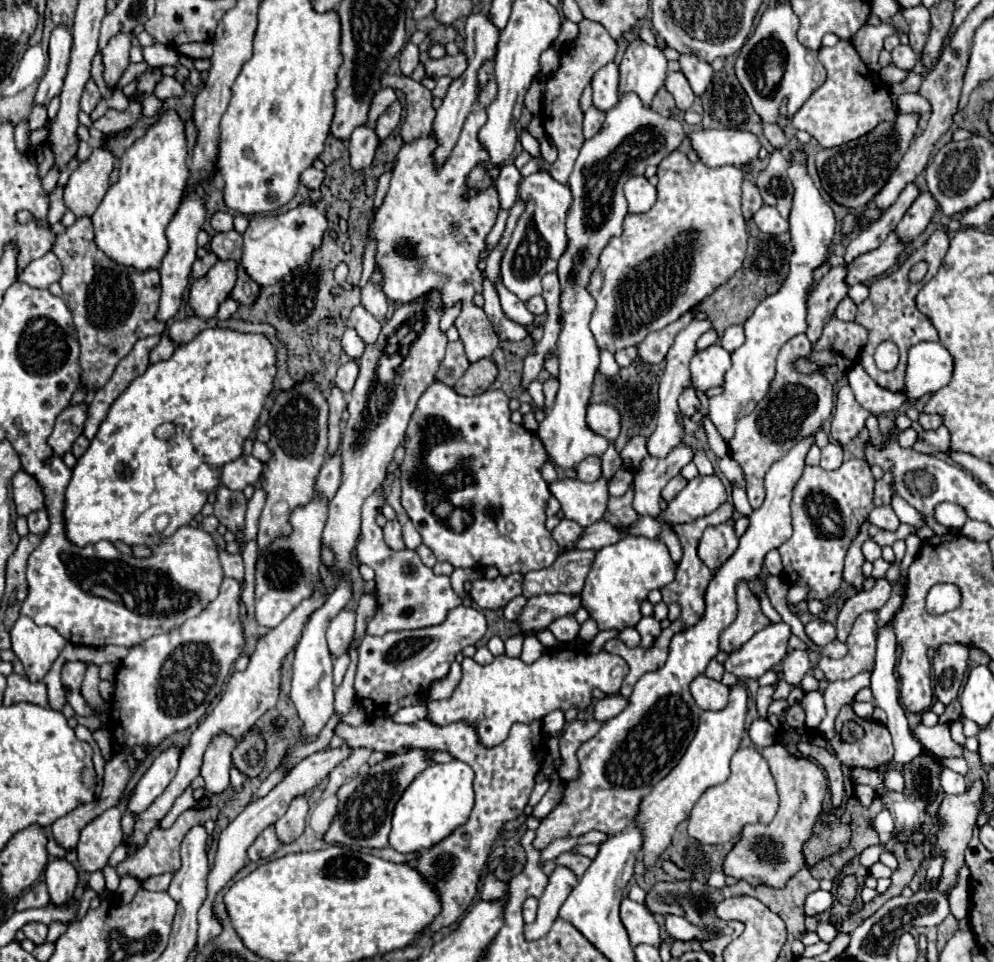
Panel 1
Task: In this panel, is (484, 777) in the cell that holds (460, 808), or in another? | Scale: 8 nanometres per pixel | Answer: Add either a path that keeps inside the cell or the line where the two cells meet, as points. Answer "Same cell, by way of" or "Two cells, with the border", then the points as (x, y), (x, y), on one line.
Two cells, with the border (424, 849), (436, 845), (436, 843), (448, 837), (456, 827), (464, 825), (475, 803), (473, 791), (474, 771), (468, 763), (453, 758)

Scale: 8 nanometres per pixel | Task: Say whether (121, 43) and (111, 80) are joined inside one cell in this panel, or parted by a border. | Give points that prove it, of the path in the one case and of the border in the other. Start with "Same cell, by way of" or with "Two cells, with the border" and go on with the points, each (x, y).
Same cell, by way of (116, 62)

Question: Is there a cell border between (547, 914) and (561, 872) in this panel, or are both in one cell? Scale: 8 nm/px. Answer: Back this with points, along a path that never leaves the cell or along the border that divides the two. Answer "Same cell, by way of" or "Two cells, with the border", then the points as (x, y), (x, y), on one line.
Same cell, by way of (557, 894)

